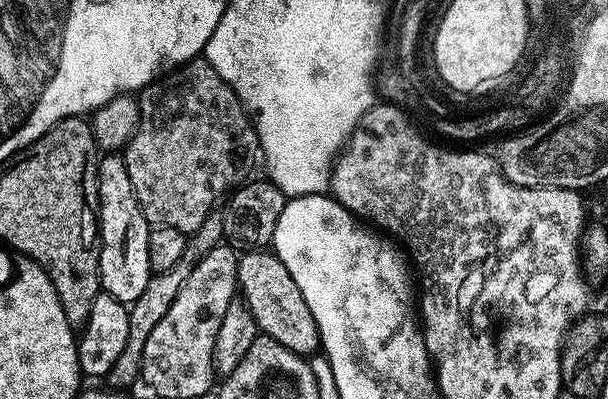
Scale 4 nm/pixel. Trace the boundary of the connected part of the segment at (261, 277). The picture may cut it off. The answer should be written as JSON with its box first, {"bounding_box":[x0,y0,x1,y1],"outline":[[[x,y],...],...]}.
{"bounding_box":[236,249,319,357],"outline":[[[259,249],[245,252],[238,260],[236,283],[246,308],[258,322],[261,334],[280,341],[280,345],[292,349],[303,357],[313,356],[319,350],[318,326],[312,313],[308,313],[304,293],[300,293],[296,281],[292,281],[292,273],[284,269],[284,265],[273,250]]]}

